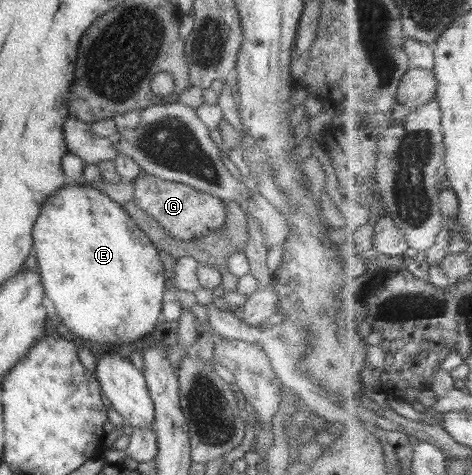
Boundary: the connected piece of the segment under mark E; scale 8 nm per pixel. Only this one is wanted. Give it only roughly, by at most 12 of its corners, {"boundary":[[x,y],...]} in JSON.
{"boundary":[[82,182],[31,229],[62,329],[97,344],[157,327],[156,246]]}

